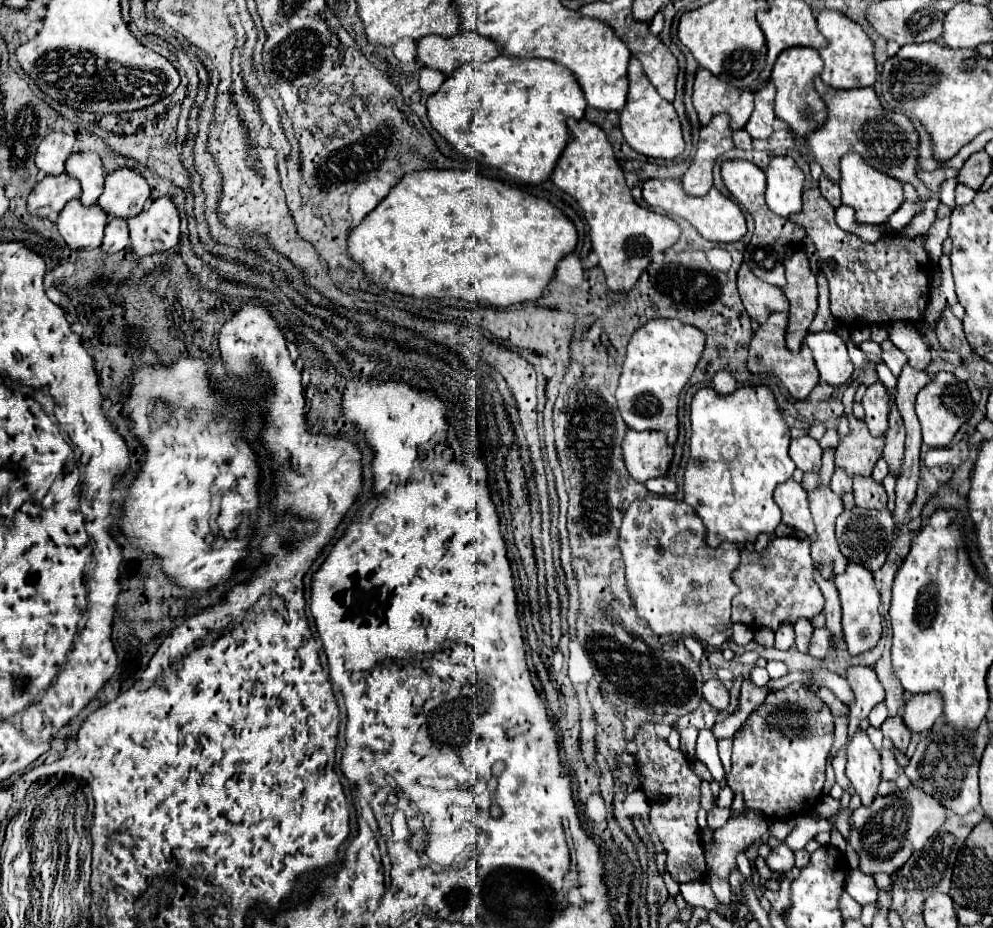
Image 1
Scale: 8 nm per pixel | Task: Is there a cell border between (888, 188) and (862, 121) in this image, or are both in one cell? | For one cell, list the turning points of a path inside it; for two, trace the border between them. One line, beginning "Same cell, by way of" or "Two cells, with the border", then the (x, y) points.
Two cells, with the border (839, 183), (841, 181), (840, 161), (848, 153), (861, 155), (869, 166), (892, 176), (894, 179), (900, 180), (902, 183)

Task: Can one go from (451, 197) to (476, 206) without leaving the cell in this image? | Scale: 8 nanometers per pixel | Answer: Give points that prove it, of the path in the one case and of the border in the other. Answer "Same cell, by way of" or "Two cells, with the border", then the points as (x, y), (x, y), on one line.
Same cell, by way of (462, 214)

